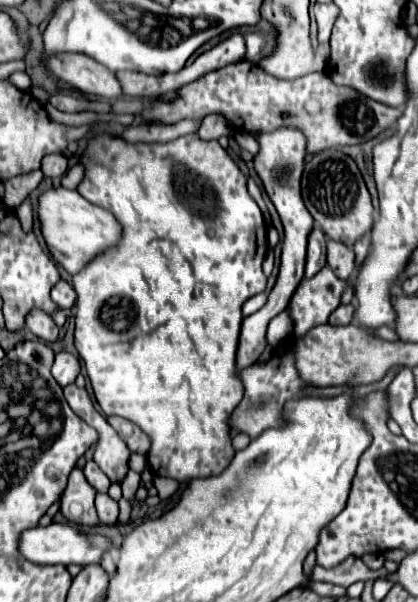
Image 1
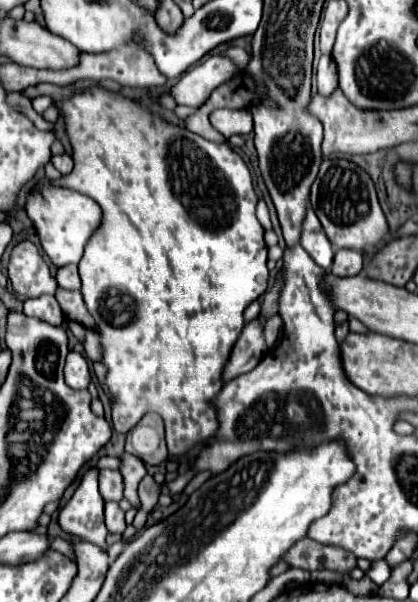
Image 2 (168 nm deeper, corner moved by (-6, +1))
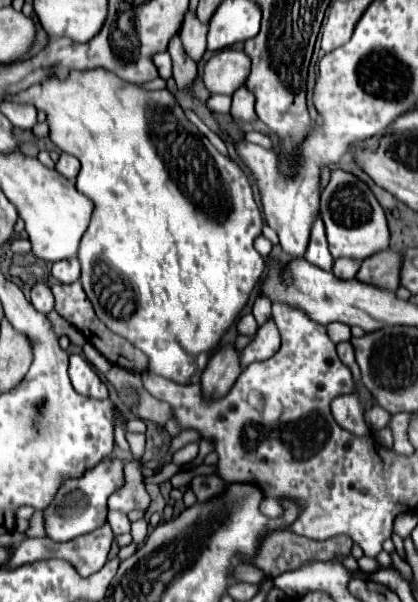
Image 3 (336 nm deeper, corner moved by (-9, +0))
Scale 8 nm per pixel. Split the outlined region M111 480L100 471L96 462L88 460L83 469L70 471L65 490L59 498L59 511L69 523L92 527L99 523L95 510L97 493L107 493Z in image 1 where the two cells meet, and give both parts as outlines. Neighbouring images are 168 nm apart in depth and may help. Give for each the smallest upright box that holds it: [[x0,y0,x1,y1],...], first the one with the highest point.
[[82,459,111,493],[59,467,99,527]]

